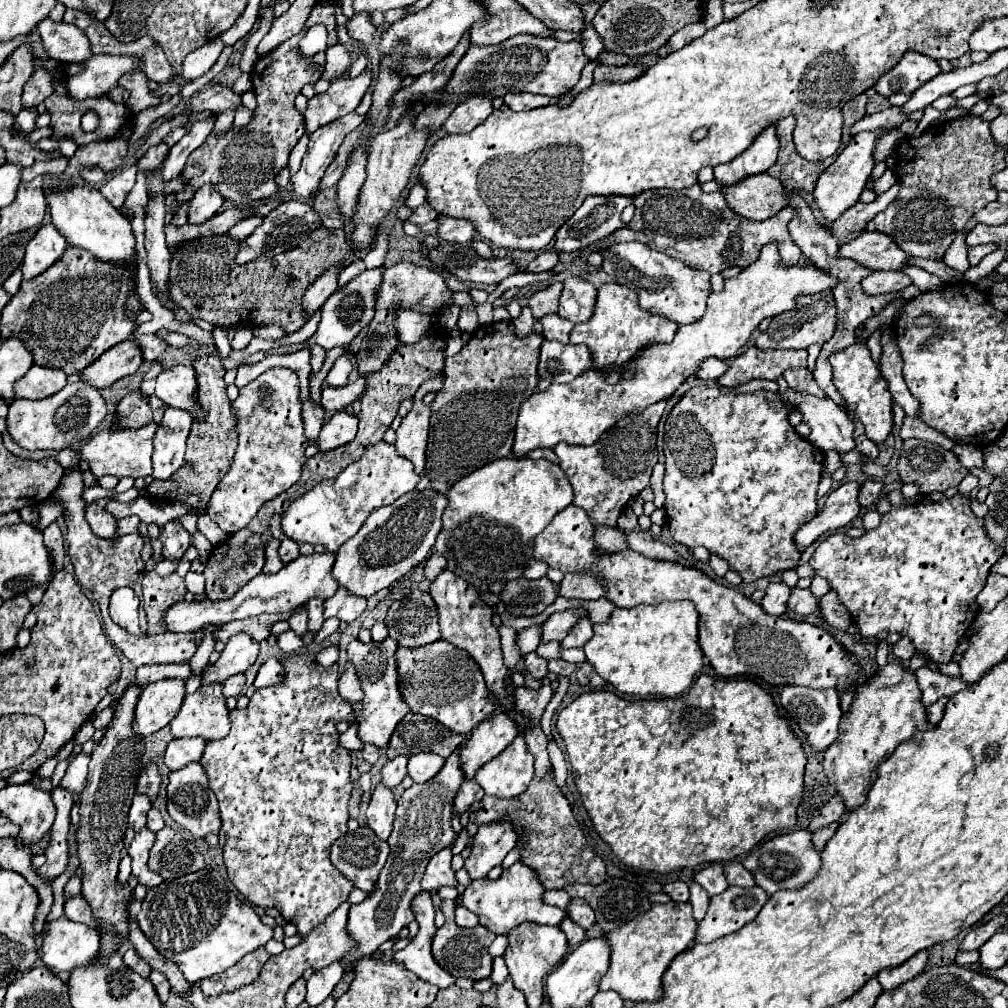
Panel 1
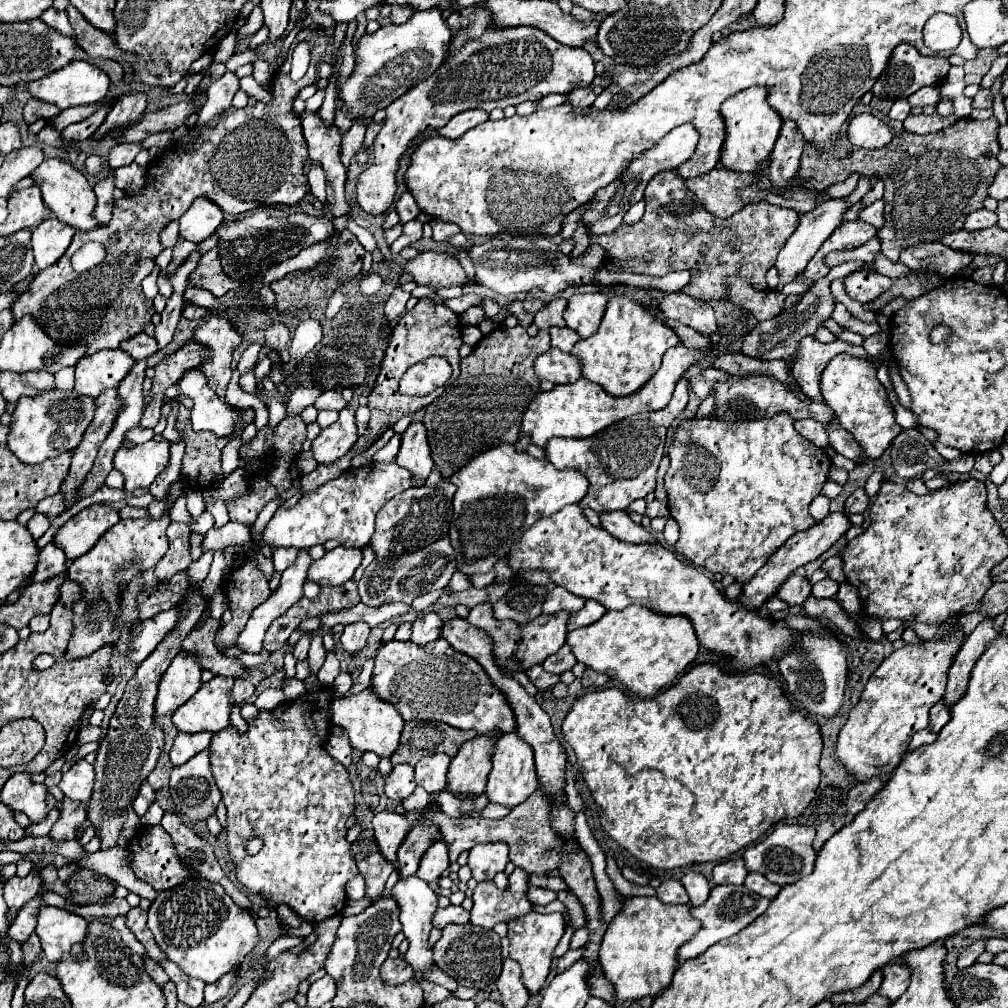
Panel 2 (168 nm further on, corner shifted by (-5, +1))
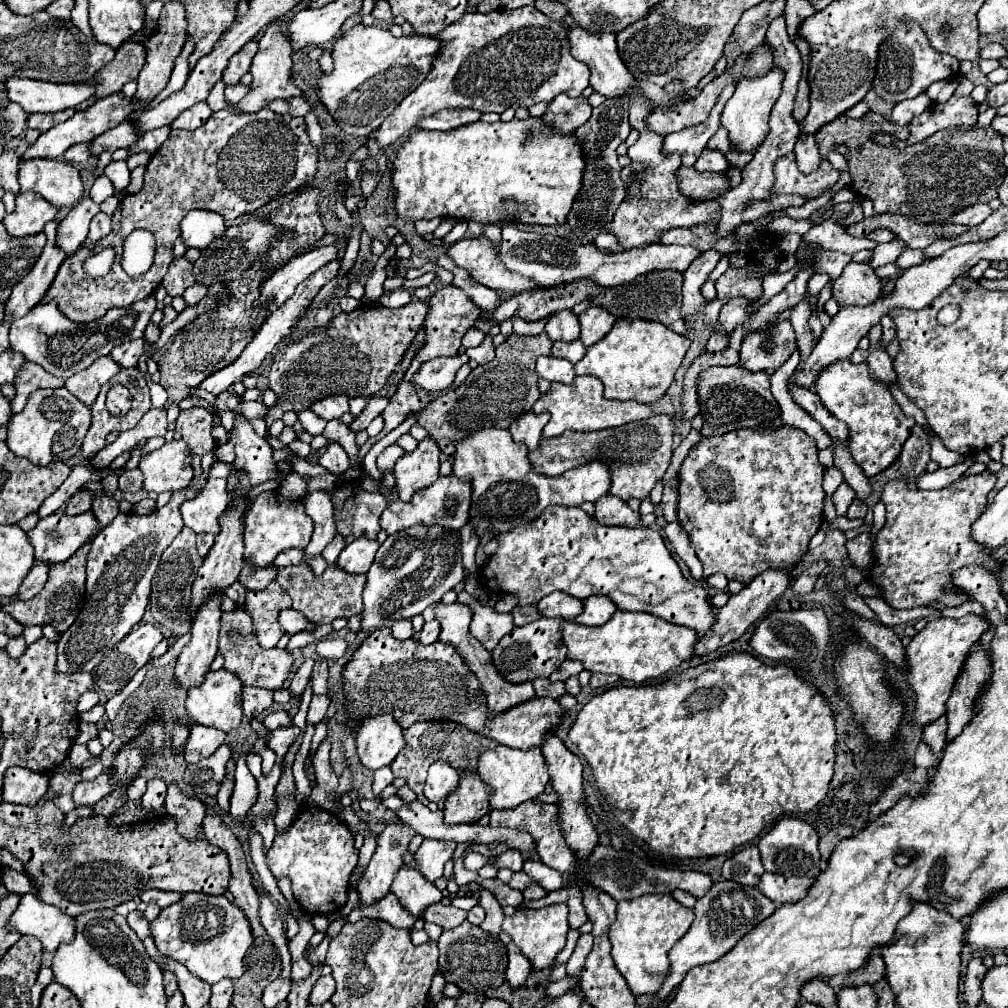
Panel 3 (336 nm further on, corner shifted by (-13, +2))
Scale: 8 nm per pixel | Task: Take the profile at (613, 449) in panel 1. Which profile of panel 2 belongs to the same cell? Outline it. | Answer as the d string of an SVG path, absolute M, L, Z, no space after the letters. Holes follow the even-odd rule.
M680 379L676 383L672 401L664 409L626 417L588 439L562 439L562 437L550 439L550 443L546 445L548 461L554 463L554 467L576 469L582 475L586 475L590 487L586 497L580 501L582 507L590 507L598 513L610 513L618 509L626 511L634 499L646 497L648 493L654 491L656 469L664 453L666 429L672 425L676 417L680 417L686 403L688 403L688 381Z

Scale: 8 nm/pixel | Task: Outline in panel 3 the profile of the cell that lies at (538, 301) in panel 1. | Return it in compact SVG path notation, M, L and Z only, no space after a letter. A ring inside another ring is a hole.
M566 310L560 314L552 314L552 318L546 324L546 332L552 340L574 342L580 338L580 324L578 318L570 310Z

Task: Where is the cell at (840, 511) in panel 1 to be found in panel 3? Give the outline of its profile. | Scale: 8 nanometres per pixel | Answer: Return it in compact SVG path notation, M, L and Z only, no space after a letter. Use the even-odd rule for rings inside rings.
M766 570L766 572L758 574L752 584L744 586L738 594L732 594L730 600L722 608L718 608L710 632L698 636L698 640L694 644L694 648L696 648L694 654L702 656L708 652L714 652L716 648L740 638L746 632L746 628L750 628L756 620L760 620L768 612L768 608L784 594L788 584L790 584L790 570Z

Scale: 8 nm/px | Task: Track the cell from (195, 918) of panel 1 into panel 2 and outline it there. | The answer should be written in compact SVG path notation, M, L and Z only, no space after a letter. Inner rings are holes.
M204 877L160 891L148 909L148 927L168 959L204 983L214 983L232 967L238 967L258 945L258 927L250 911L240 909L218 883Z

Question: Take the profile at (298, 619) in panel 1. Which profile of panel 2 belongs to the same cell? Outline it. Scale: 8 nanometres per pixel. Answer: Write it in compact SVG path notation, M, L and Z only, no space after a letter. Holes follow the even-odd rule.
M304 633L304 635L300 637L300 641L294 645L294 657L296 657L296 659L306 659L308 647L310 647L310 639L312 639L312 633Z

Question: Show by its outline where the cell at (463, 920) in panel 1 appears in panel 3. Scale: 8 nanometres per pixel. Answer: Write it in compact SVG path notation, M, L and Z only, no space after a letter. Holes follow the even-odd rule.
M436 902L424 910L422 918L426 922L434 922L434 924L442 926L444 930L448 930L448 928L456 928L458 924L462 924L466 920L466 912L458 910L454 906L444 906L444 904Z

